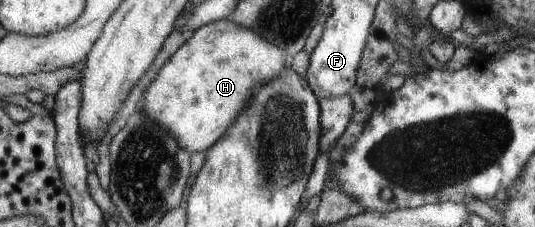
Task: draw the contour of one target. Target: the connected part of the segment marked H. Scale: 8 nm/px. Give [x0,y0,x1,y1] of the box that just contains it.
[141,19,288,153]

